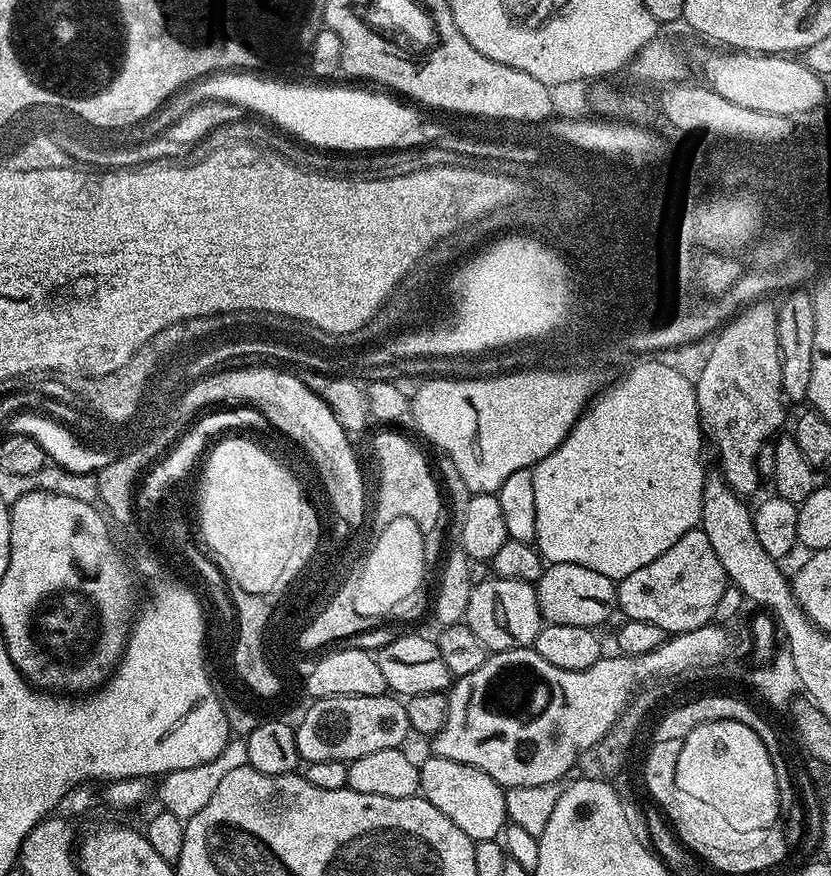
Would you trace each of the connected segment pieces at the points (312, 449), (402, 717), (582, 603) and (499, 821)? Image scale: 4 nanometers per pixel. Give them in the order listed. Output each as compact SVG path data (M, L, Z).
M228 368L225 372L216 372L213 376L204 374L195 382L189 383L189 388L185 390L184 397L176 406L176 413L171 413L171 421L168 423L168 432L164 432L164 440L175 441L179 437L179 432L183 430L184 424L188 424L203 408L212 408L215 404L226 404L222 406L243 406L254 408L260 411L268 420L269 425L277 428L284 436L289 436L297 444L299 451L311 461L311 467L315 475L320 475L320 480L324 483L324 492L328 495L331 511L344 516L348 522L356 524L360 522L360 515L369 511L370 500L364 497L364 472L360 469L360 460L356 457L353 441L349 440L346 430L334 416L334 410L306 386L306 382L300 380L295 371L279 372L276 368Z
M392 694L383 696L322 696L311 701L308 713L295 725L297 750L300 760L313 764L327 760L351 762L363 758L365 754L374 754L378 750L399 748L410 736L410 718L404 709L405 701Z
M548 564L534 585L541 621L571 628L582 626L599 629L599 624L607 622L612 608L614 612L617 607L616 585L617 581L606 578L606 574L598 574L598 570L586 570L586 566Z
M435 754L429 757L428 761L420 764L420 792L470 839L497 839L503 833L508 818L504 801L505 789L494 782L490 774L474 766L466 766L462 762L454 762Z

